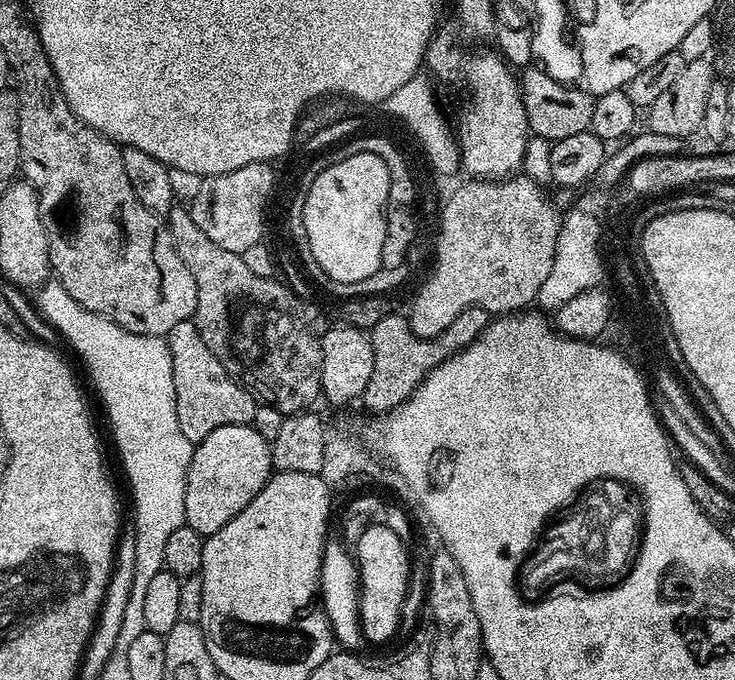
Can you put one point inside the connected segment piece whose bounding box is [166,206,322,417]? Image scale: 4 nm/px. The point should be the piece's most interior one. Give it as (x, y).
(254, 325)

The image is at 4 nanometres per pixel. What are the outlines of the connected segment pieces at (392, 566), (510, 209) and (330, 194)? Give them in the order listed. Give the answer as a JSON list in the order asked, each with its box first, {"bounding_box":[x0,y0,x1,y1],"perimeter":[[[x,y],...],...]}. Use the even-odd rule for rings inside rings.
[{"bounding_box":[354,524,410,644],"perimeter":[[[372,524],[362,538],[354,545],[354,557],[359,567],[359,614],[363,639],[369,644],[384,644],[392,635],[397,635],[400,627],[400,615],[403,613],[403,602],[410,587],[408,581],[409,545],[385,524]]]},{"bounding_box":[412,174,561,340],"perimeter":[[[523,174],[502,180],[468,180],[457,188],[455,199],[442,216],[443,240],[439,245],[437,274],[416,302],[412,332],[424,340],[440,336],[458,314],[467,308],[481,308],[490,314],[511,314],[536,304],[538,290],[554,267],[554,250],[560,233],[561,209],[552,205],[545,189]]]},{"bounding_box":[304,152,390,284],"perimeter":[[[349,152],[349,156],[329,162],[304,197],[310,252],[327,279],[343,284],[361,282],[381,269],[382,242],[386,238],[384,213],[390,190],[390,170],[378,154]]]}]

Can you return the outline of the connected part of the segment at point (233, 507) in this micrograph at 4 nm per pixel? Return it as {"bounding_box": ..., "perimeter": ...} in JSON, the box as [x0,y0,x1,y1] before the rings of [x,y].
{"bounding_box":[184,424,273,536],"perimeter":[[[251,424],[218,426],[214,434],[206,434],[206,438],[193,447],[190,470],[186,474],[184,523],[198,530],[200,536],[214,535],[230,518],[250,506],[273,471],[272,445]]]}

